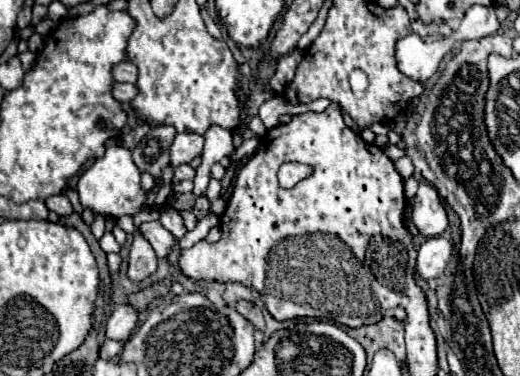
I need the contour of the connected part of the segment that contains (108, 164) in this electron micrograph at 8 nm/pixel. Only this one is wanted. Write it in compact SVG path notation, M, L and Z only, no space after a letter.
M111 145L105 149L103 157L95 159L91 167L87 167L77 181L77 193L83 207L93 209L105 217L121 217L121 215L135 215L141 211L145 203L145 191L139 185L141 173L131 159L131 151L121 145Z

